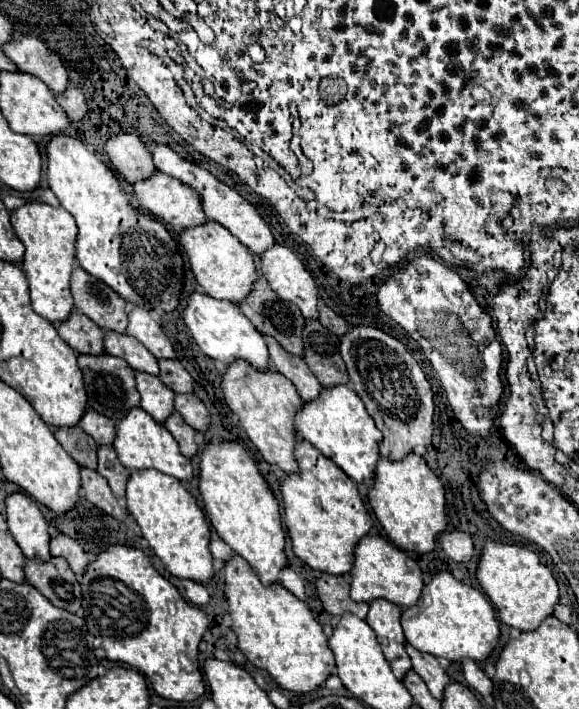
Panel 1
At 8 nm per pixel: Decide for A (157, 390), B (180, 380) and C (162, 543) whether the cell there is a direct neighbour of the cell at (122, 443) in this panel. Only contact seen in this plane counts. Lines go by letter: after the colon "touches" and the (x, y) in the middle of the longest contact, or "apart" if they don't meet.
A: touches (151, 416)
B: apart
C: touches (160, 472)

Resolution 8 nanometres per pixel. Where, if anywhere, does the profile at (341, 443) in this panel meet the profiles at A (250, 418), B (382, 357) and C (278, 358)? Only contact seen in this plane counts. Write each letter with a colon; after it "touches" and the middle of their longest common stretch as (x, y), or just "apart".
A: touches (295, 420)
B: touches (371, 417)
C: touches (315, 398)

